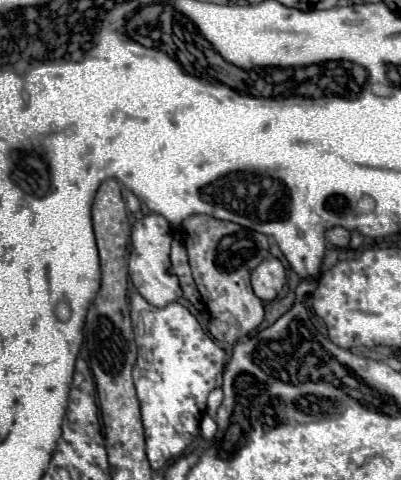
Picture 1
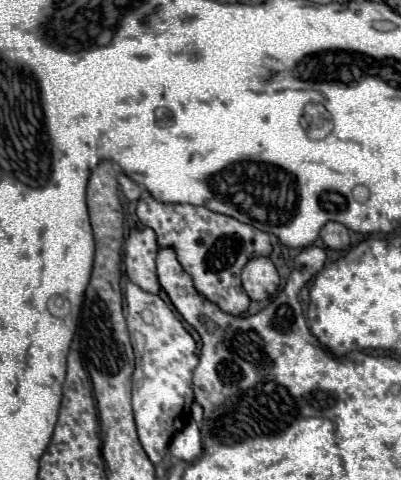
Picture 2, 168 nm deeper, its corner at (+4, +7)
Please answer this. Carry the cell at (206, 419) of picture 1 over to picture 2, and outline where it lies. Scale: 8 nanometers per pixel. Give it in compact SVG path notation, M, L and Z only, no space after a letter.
M190 421L182 431L178 431L170 445L168 451L172 457L182 459L182 461L194 461L202 453L202 443L200 443L200 431L194 421Z

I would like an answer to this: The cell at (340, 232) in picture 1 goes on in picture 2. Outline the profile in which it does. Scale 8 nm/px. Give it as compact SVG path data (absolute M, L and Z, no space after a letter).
M326 223L320 231L320 239L330 249L346 249L350 245L348 229L342 223Z

